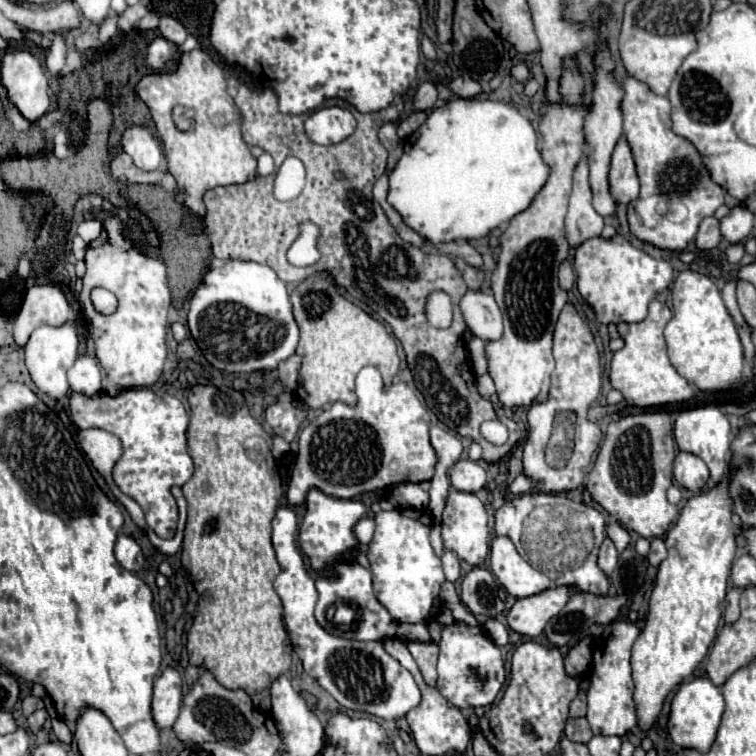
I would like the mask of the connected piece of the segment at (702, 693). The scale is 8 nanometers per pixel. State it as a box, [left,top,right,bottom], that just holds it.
[669,677,723,753]

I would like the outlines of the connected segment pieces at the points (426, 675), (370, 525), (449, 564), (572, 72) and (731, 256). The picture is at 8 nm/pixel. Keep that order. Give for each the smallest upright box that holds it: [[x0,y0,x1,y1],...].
[[409,643,439,687],[353,515,375,545],[441,551,461,583],[561,59,587,103],[725,243,745,263]]

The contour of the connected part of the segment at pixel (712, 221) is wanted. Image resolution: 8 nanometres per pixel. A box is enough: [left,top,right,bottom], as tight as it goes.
[697,215,721,251]

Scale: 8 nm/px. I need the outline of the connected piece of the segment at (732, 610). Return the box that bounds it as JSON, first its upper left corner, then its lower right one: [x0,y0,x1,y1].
[723,589,739,623]

